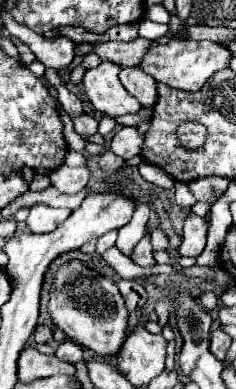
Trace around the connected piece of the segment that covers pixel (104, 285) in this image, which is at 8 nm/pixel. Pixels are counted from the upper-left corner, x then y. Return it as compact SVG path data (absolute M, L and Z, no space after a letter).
M78 260L64 264L56 272L48 312L56 328L68 334L70 340L94 350L98 356L116 356L128 334L128 312L116 284Z

